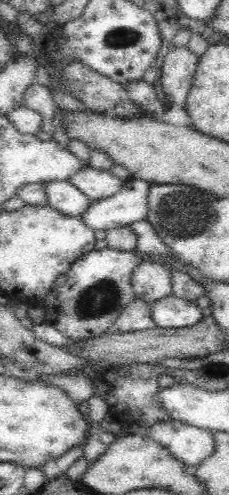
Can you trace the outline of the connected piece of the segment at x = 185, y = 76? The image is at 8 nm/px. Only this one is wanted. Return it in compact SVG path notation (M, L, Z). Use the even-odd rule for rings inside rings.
M171 46L166 53L161 66L161 86L166 95L166 108L181 108L185 110L186 100L192 86L192 74L196 70L198 56L188 47L175 48Z

